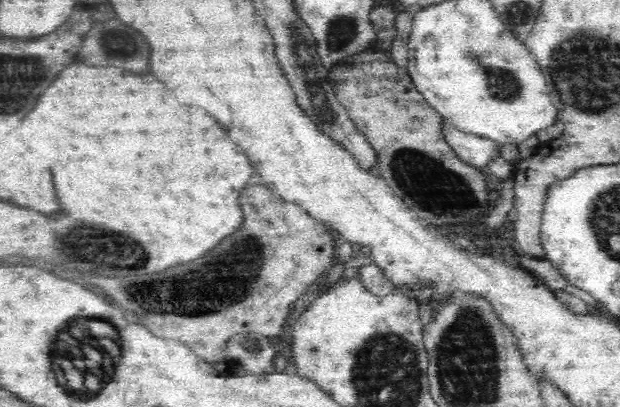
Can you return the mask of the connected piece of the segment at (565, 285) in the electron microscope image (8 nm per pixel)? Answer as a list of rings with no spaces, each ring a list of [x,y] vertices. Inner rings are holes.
[[[521,253],[518,254],[516,259],[520,267],[528,271],[534,271],[553,291],[562,290],[581,298],[590,306],[590,312],[596,313],[599,306],[597,300],[589,292],[570,284],[548,259]]]

